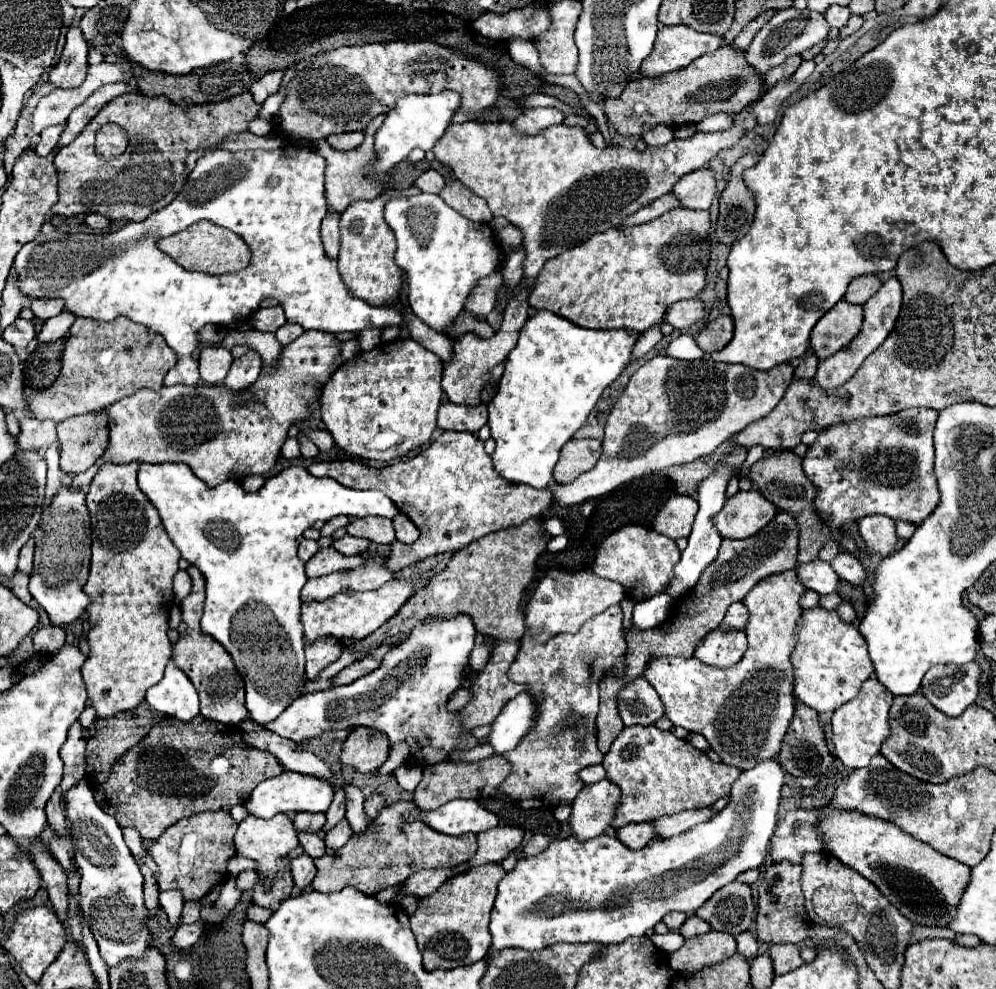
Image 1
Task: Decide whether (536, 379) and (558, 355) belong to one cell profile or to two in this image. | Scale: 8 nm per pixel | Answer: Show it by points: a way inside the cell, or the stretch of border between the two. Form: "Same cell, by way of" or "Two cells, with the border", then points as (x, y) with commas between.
Same cell, by way of (543, 362)

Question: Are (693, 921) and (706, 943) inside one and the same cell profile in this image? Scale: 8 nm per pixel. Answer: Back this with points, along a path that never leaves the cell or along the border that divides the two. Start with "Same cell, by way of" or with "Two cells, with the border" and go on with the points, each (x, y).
Two cells, with the border (686, 939), (694, 938), (695, 936), (700, 936), (701, 934), (706, 934), (707, 932), (710, 932), (712, 929)

